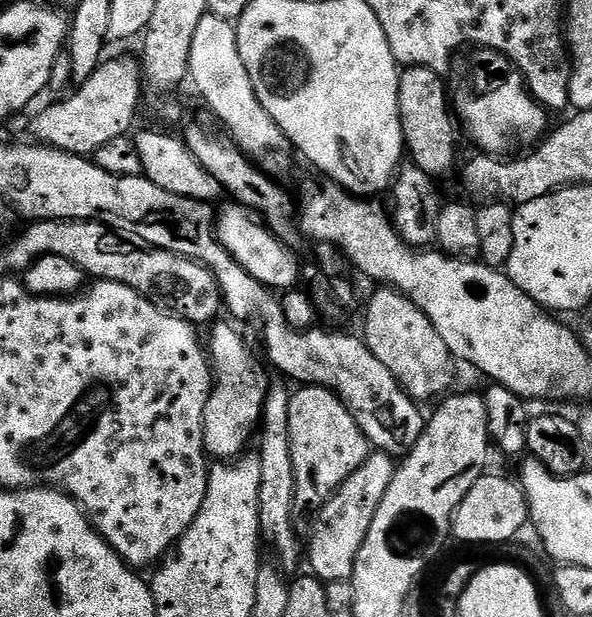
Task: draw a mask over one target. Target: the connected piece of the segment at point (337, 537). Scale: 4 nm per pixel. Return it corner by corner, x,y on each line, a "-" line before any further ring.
368,452
365,463
361,463
361,467
357,467
357,471
353,471
353,475
349,475
349,479
345,479
338,491
314,514
311,546
306,546
305,561
311,564
310,572
320,581
350,581
361,543
365,543
365,535
369,535
373,515
377,515
377,507
381,507
381,499
385,499
385,491
389,491
389,483
393,483
396,468
396,458
391,454

